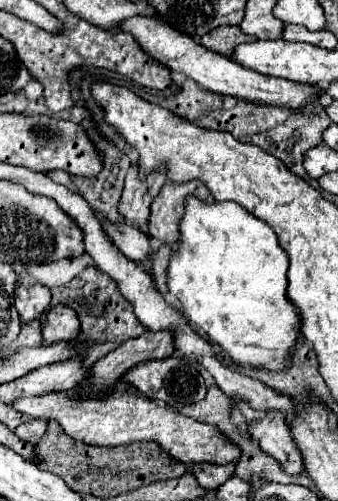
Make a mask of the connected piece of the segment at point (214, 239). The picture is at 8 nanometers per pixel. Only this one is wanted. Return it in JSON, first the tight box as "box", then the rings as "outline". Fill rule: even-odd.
{"box":[166,197,300,371],"outline":[[[186,197],[186,213],[180,221],[180,239],[172,249],[166,279],[168,291],[180,301],[182,313],[206,337],[216,341],[228,359],[242,367],[260,367],[282,371],[290,365],[294,341],[300,337],[300,317],[296,307],[286,299],[288,255],[280,249],[276,233],[238,203],[204,203]]]}

